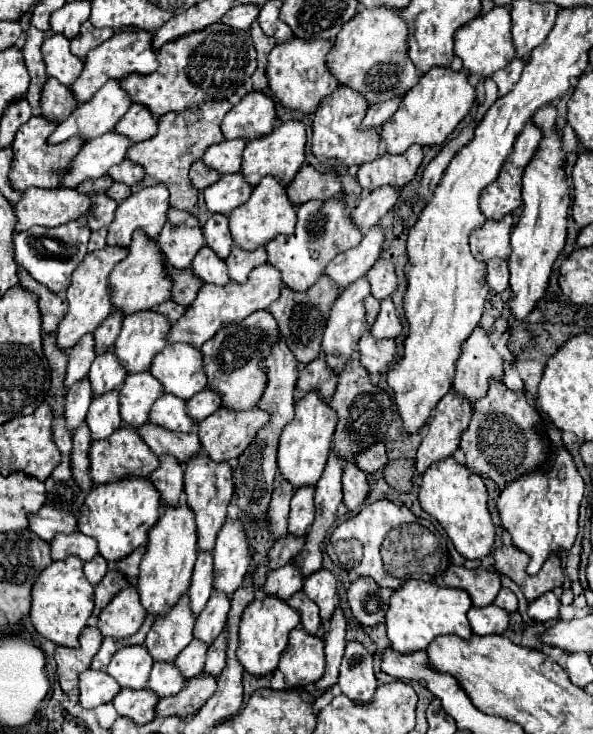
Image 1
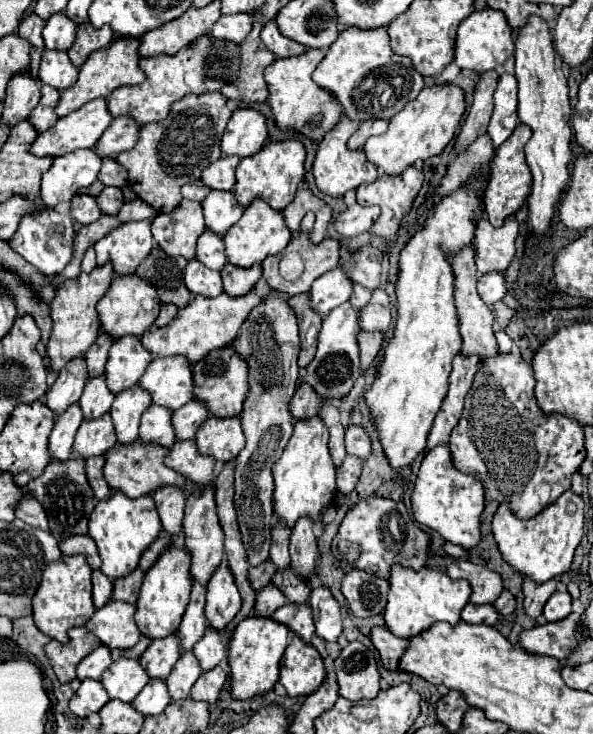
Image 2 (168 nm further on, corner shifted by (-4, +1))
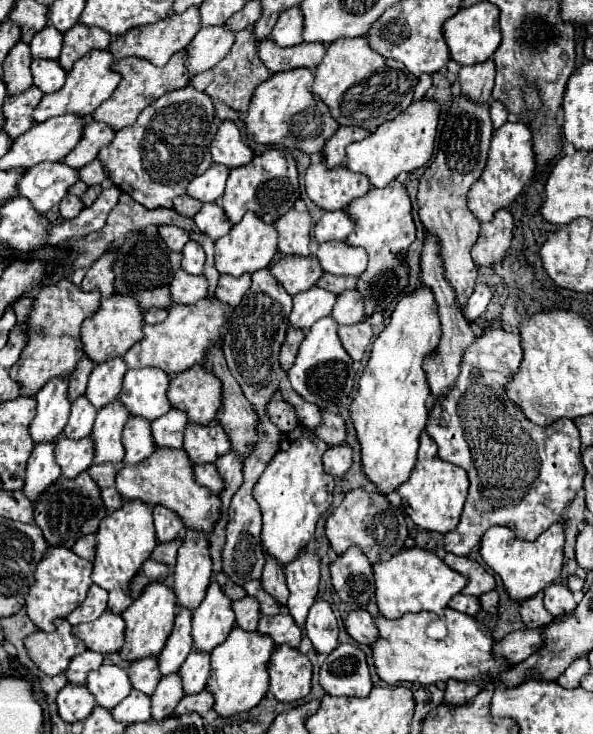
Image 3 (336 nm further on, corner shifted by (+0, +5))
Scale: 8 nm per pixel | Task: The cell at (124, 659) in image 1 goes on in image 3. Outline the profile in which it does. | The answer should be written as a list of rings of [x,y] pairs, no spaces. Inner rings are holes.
[[[102,665],[96,671],[88,673],[86,687],[96,697],[96,703],[112,709],[122,699],[126,699],[132,691],[132,681],[126,673],[126,669],[118,665]]]

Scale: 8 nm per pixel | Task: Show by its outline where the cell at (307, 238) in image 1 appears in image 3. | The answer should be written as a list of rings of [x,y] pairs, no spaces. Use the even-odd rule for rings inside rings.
[[[278,255],[276,261],[270,263],[270,273],[276,281],[290,293],[296,295],[300,291],[310,289],[322,277],[322,267],[314,255]]]

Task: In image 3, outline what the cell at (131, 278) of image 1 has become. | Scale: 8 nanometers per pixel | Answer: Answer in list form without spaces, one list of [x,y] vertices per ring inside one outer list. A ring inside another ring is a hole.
[[[112,293],[110,297],[106,297],[98,311],[94,313],[94,317],[88,317],[82,323],[82,343],[84,343],[84,353],[94,361],[94,363],[102,363],[108,357],[116,357],[116,355],[124,355],[136,341],[142,339],[142,327],[144,327],[144,311],[138,303],[138,299],[128,297],[128,295],[120,295],[120,293]]]

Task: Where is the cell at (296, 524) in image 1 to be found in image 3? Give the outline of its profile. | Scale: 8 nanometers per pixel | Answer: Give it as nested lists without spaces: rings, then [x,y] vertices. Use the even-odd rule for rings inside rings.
[[[300,551],[296,559],[286,565],[286,583],[290,589],[288,597],[288,611],[294,621],[304,627],[306,613],[310,605],[316,601],[318,581],[320,581],[320,559],[316,553]]]

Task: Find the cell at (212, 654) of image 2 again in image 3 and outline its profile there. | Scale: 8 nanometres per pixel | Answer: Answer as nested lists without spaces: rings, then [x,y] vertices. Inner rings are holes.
[[[192,649],[180,667],[184,693],[198,693],[206,687],[206,679],[210,675],[210,653]]]

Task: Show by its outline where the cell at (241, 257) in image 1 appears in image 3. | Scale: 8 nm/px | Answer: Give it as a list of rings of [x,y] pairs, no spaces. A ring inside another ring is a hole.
[[[244,273],[244,277],[230,277],[230,275],[220,275],[220,283],[216,287],[216,299],[220,299],[222,303],[228,303],[232,307],[236,307],[240,303],[240,299],[244,297],[244,293],[250,287],[250,273]]]

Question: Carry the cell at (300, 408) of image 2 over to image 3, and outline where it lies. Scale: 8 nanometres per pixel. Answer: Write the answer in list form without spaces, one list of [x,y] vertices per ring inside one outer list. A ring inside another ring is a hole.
[[[284,399],[270,401],[270,419],[278,425],[278,429],[282,429],[282,433],[290,433],[290,429],[294,429],[294,425],[298,425],[296,409]]]

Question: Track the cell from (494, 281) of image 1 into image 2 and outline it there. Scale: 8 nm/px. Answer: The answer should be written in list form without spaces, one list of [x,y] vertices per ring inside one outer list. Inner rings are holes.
[[[488,273],[478,279],[478,295],[486,305],[494,305],[504,299],[506,285],[504,285],[504,273]]]

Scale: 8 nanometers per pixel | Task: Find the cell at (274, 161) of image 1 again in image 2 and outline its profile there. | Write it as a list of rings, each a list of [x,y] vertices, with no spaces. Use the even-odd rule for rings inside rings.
[[[288,139],[282,143],[266,143],[262,151],[258,151],[252,157],[246,157],[236,167],[236,185],[234,185],[234,197],[238,199],[238,205],[248,207],[256,197],[264,199],[274,211],[284,211],[286,205],[292,203],[294,193],[298,191],[298,185],[304,179],[304,145],[296,139]]]

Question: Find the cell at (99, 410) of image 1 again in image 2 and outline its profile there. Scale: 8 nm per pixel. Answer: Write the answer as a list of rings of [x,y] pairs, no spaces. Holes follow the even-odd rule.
[[[102,415],[98,421],[84,421],[76,433],[72,453],[78,459],[88,459],[94,455],[104,455],[116,445],[114,427],[110,415]]]

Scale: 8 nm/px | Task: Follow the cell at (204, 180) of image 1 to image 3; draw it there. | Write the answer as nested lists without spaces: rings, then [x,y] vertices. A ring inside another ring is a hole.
[[[180,195],[180,197],[176,197],[174,203],[176,203],[174,209],[176,209],[178,213],[186,215],[186,217],[194,217],[194,215],[200,211],[200,207],[202,207],[202,203],[200,203],[198,199],[190,199],[188,195]]]

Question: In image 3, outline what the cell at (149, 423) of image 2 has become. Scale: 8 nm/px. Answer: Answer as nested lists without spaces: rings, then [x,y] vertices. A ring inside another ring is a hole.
[[[130,417],[124,431],[122,431],[122,443],[126,447],[124,463],[140,463],[146,457],[150,457],[156,449],[150,421],[146,417]]]

